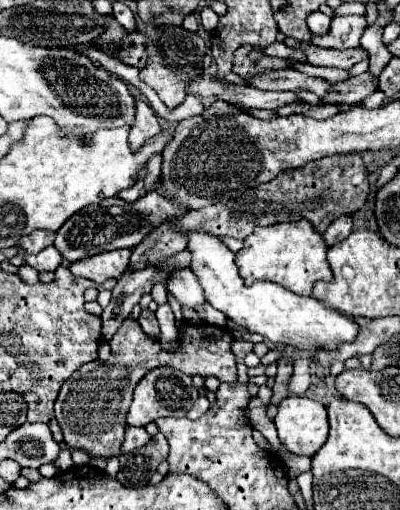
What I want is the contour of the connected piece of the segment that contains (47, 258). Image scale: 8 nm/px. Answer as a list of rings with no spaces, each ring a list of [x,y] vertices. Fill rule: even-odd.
[[[47,247],[37,255],[29,255],[25,251],[19,251],[19,255],[23,255],[27,259],[27,265],[35,267],[37,271],[55,271],[63,261],[61,253],[55,247]]]

